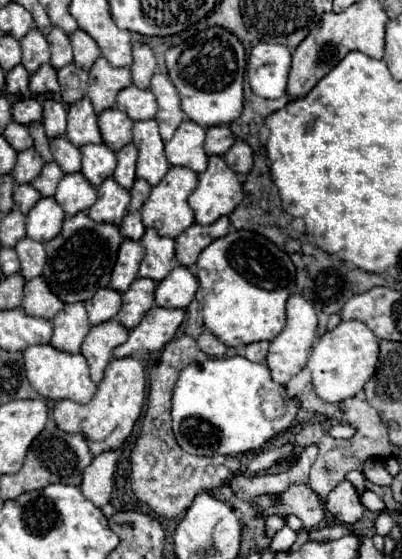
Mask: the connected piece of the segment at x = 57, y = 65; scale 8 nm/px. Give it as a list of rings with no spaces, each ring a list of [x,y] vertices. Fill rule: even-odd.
[[[54,27],[54,29],[48,33],[48,43],[50,43],[50,53],[52,53],[50,65],[52,65],[54,69],[62,69],[64,65],[72,63],[70,39],[68,39],[68,35],[66,35],[60,27]]]

